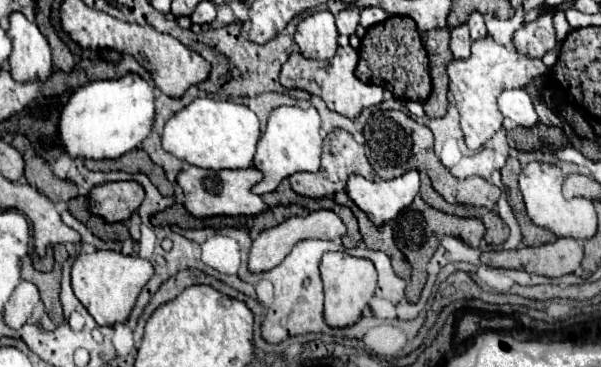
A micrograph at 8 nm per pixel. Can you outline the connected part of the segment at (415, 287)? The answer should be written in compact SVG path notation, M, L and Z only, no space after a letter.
M420 197L414 199L414 203L410 207L406 207L394 221L392 221L392 229L394 229L394 239L398 249L404 253L404 257L408 259L408 263L412 265L412 277L408 281L406 287L406 299L410 303L416 303L420 299L422 287L426 283L426 265L430 261L430 257L434 255L434 251L438 249L438 243L442 241L442 237L452 235L462 239L464 243L468 243L470 247L480 247L482 239L484 239L484 225L478 219L462 219L462 217L454 217L454 215L446 215L438 209L428 207Z

